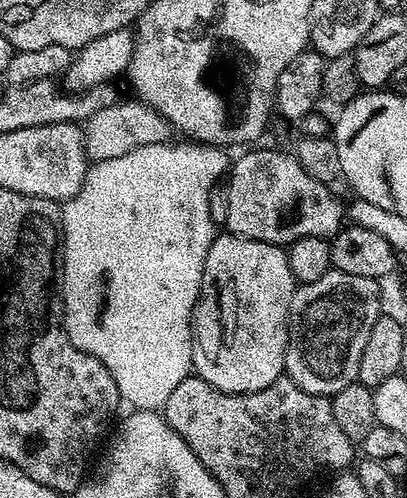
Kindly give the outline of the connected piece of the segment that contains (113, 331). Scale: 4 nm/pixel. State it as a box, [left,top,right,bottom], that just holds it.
[60,142,230,410]

